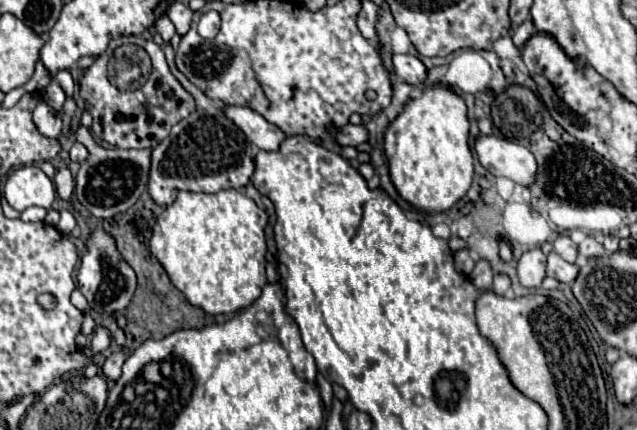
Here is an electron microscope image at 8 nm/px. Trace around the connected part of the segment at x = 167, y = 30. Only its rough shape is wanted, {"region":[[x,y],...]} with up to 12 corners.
{"region":[[167,16],[155,22],[163,42],[169,44],[175,26]]}

